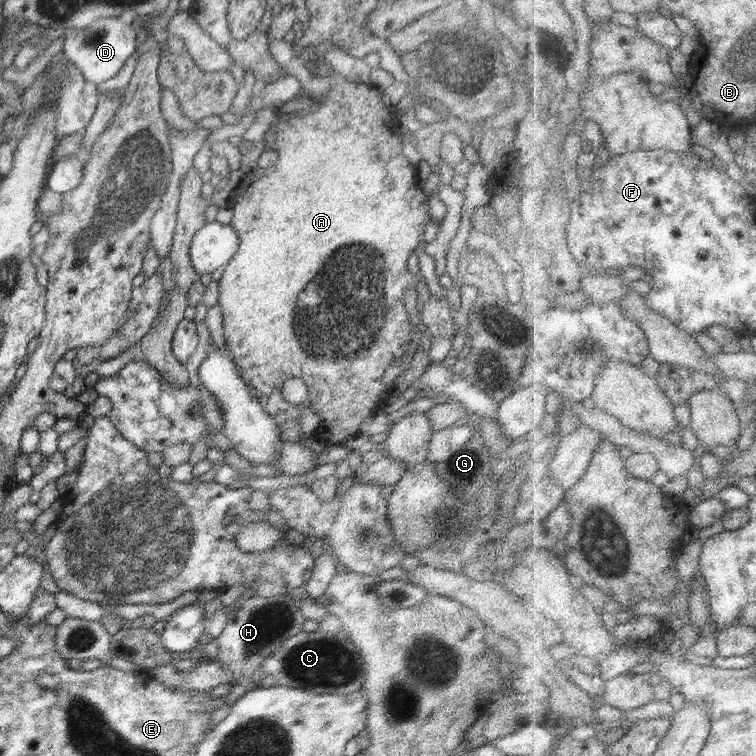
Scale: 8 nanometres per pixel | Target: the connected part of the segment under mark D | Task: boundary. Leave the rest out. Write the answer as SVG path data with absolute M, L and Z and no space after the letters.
M100 17L86 28L69 29L65 33L62 54L88 82L100 84L116 76L136 49L136 34L132 23L122 22L120 17Z

